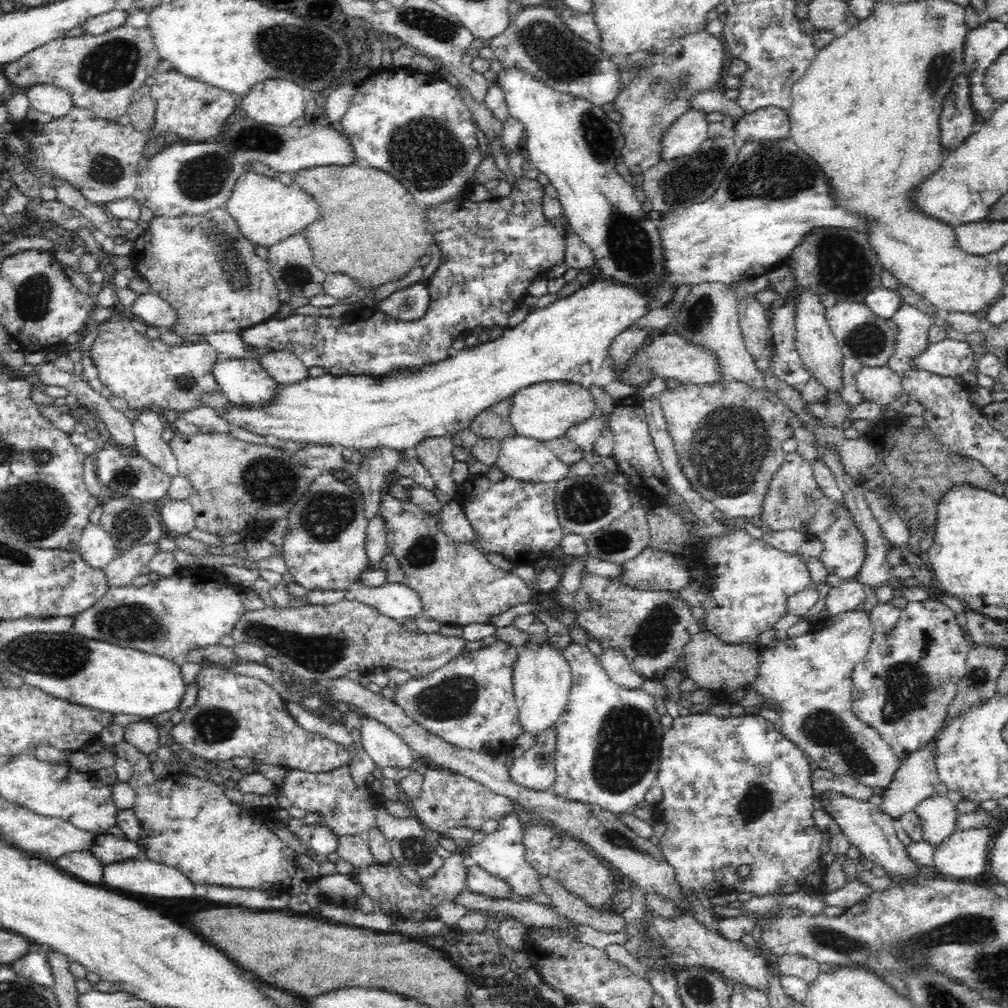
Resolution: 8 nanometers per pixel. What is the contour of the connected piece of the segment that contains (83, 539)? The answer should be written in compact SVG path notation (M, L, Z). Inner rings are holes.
M101 523L86 525L86 528L81 531L78 538L79 542L75 549L93 568L105 568L117 557L114 540L112 540L110 534L104 530Z

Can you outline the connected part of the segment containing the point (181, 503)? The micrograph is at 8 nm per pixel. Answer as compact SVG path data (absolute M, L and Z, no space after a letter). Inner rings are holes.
M168 500L160 503L160 515L164 529L170 536L183 535L196 529L195 512L192 503L186 500Z

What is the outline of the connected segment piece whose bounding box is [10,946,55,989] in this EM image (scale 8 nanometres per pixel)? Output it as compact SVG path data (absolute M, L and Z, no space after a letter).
M33 947L26 956L15 960L10 964L12 970L16 971L20 976L32 979L34 982L52 989L55 978L52 974L46 952L39 948Z

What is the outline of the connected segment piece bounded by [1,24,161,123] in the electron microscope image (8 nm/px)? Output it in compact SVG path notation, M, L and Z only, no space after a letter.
M124 24L98 36L58 37L56 40L28 52L28 55L20 60L5 65L1 71L7 77L9 84L15 88L27 90L38 84L48 84L60 88L70 94L75 106L92 113L96 119L117 123L122 116L127 115L134 92L145 85L148 77L155 74L160 60L149 28L147 26L135 28Z

